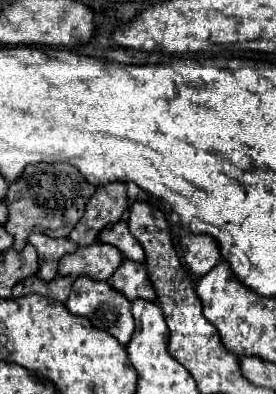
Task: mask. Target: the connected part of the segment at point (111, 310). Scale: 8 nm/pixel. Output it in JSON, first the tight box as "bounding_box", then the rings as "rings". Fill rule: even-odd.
{"bounding_box":[66,275,134,345],"rings":[[[80,275],[72,285],[72,293],[66,301],[66,307],[68,307],[70,313],[88,317],[94,327],[114,335],[120,341],[120,345],[128,345],[128,341],[134,333],[134,319],[132,319],[132,313],[130,313],[130,301],[120,291],[116,291],[108,281],[106,283],[94,281],[86,275]]]}

